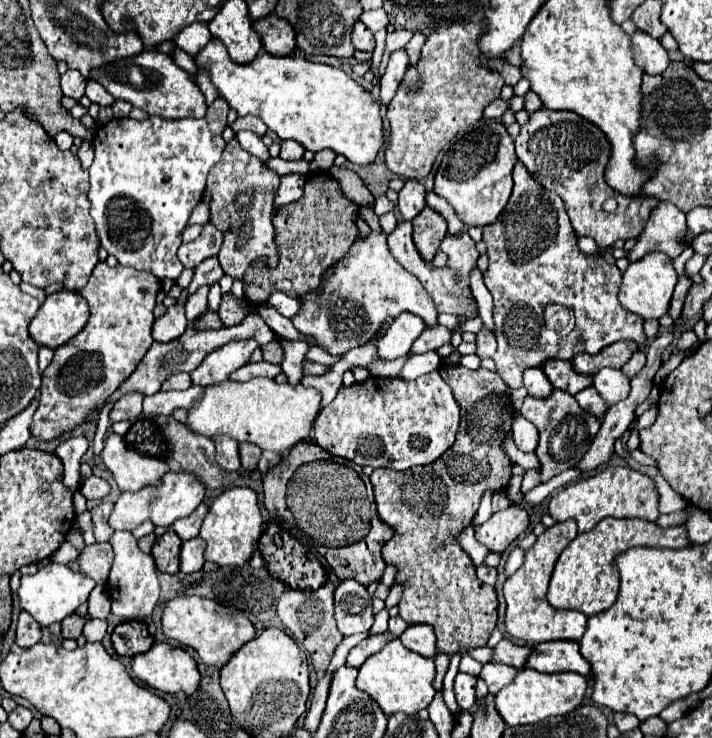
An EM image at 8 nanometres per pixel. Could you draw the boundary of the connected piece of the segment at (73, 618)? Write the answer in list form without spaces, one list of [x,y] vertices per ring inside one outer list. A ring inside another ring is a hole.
[[[70,614],[68,618],[62,620],[62,636],[76,640],[76,638],[82,634],[84,622],[86,622],[86,618],[82,618],[82,616],[78,616],[78,614]]]

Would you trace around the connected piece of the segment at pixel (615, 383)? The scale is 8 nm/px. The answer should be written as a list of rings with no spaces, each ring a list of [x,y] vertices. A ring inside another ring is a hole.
[[[602,368],[594,376],[594,388],[606,400],[608,406],[624,400],[630,392],[630,380],[618,368]]]

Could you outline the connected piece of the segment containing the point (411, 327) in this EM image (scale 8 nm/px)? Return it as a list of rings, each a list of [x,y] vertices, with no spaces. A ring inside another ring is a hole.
[[[402,314],[402,318],[398,318],[398,322],[394,322],[378,342],[376,358],[384,362],[402,358],[410,350],[414,338],[422,334],[422,330],[424,326],[418,322],[418,318],[414,318],[414,314]]]

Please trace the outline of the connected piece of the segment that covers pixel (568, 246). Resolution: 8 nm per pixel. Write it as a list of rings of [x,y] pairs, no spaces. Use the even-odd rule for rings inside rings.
[[[520,160],[514,164],[512,178],[514,190],[506,208],[496,222],[484,226],[484,242],[488,246],[488,270],[484,272],[484,284],[494,298],[494,334],[498,350],[492,360],[496,362],[496,372],[514,390],[522,386],[522,372],[526,368],[540,368],[550,358],[572,360],[578,352],[598,354],[602,348],[618,340],[634,340],[638,346],[644,344],[644,320],[636,314],[626,314],[618,302],[622,272],[616,264],[608,264],[598,252],[580,252],[576,232],[572,230],[562,198],[540,186]],[[550,304],[566,308],[570,312],[570,322],[546,322],[546,306]]]

